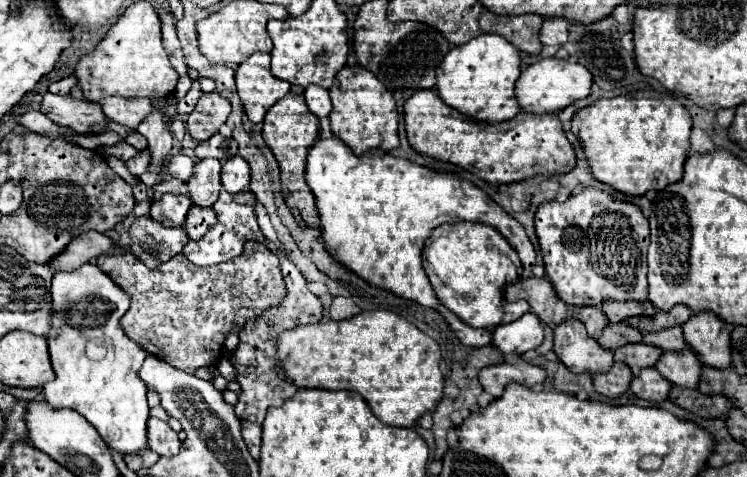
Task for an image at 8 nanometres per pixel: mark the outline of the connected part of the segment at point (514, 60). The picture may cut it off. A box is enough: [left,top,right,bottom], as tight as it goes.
[437,34,521,122]

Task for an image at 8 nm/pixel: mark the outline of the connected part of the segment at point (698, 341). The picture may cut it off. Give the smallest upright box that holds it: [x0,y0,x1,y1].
[683,312,731,368]

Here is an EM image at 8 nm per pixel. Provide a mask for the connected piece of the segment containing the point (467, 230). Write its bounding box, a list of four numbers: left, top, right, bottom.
[423,222,529,330]

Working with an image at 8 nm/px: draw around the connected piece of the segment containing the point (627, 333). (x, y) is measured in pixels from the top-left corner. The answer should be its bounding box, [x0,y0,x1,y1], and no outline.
[597,322,643,350]

